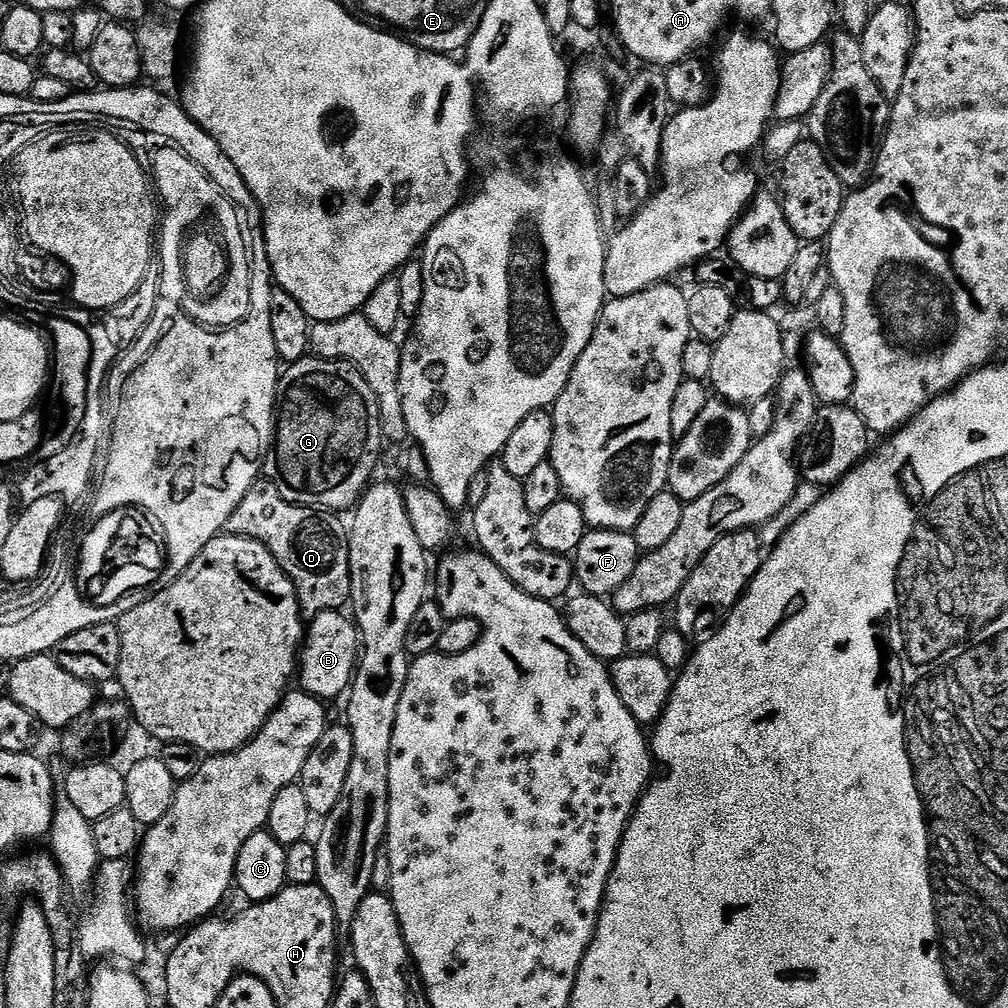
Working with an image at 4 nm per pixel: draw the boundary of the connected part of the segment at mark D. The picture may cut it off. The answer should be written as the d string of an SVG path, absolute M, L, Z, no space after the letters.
M261 478L246 492L246 498L234 510L228 519L227 535L245 536L262 542L274 554L278 566L294 582L296 597L300 603L301 613L311 618L323 612L343 609L352 598L352 571L350 570L350 550L348 549L349 529L340 521L339 515L319 508L304 508L300 504L291 504L282 498L278 486L271 479Z

